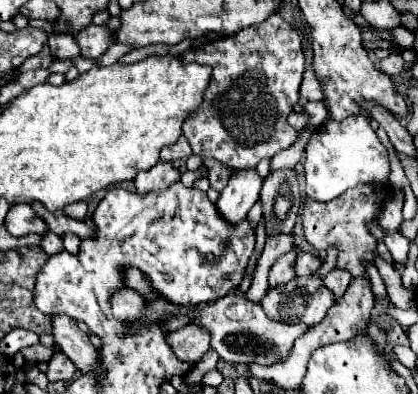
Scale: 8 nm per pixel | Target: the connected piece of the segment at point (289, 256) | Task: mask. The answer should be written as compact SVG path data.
M293 248L291 252L283 254L273 266L271 266L271 272L269 272L269 286L279 286L279 284L285 284L289 280L295 278L295 270L293 270L293 260L295 260L295 254L299 250Z

